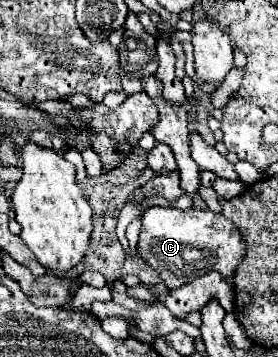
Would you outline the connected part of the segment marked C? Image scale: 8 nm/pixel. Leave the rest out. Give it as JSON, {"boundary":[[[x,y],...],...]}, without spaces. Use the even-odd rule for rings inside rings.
{"boundary":[[[148,207],[142,217],[138,251],[168,289],[178,289],[208,271],[218,271],[222,277],[234,275],[246,255],[246,243],[236,225],[210,209],[178,211],[168,207]]]}

